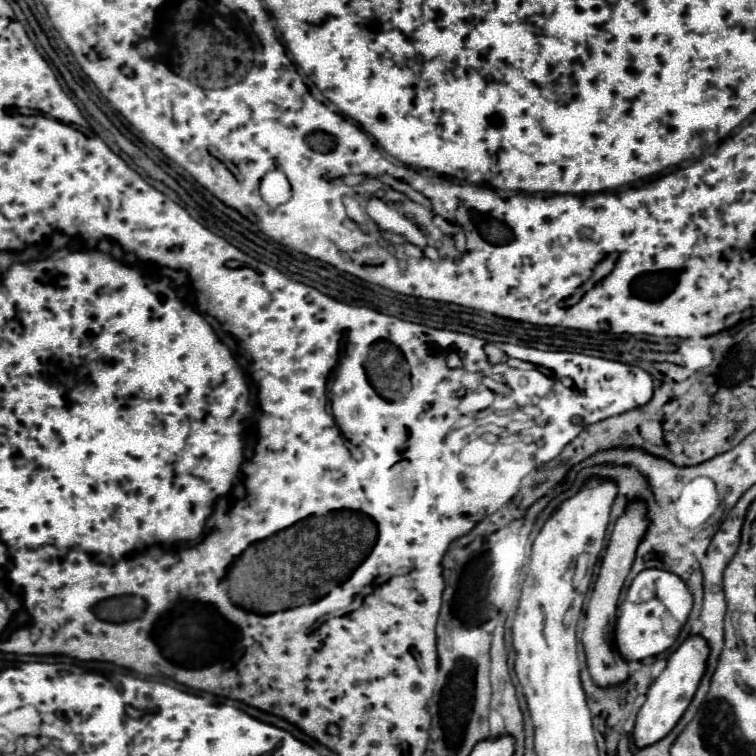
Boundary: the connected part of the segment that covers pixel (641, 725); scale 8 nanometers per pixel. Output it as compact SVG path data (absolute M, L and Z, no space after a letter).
M701 635L687 637L671 653L671 657L667 659L667 667L651 683L651 687L647 691L647 699L637 713L637 723L635 723L635 731L633 731L633 741L637 747L647 747L647 745L657 743L675 727L675 723L685 713L685 709L689 707L689 703L699 687L699 681L707 667L707 657L709 657L709 645L705 643L705 637L701 637Z

